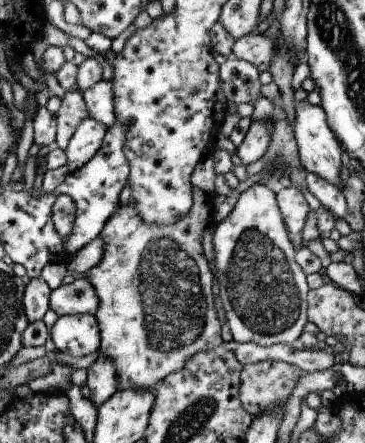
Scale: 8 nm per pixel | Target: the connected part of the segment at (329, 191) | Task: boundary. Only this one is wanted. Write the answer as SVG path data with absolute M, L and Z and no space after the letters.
M310 172L306 176L306 183L309 192L321 202L323 207L332 211L337 218L346 216L347 200L344 193L336 185L332 185L326 179Z

